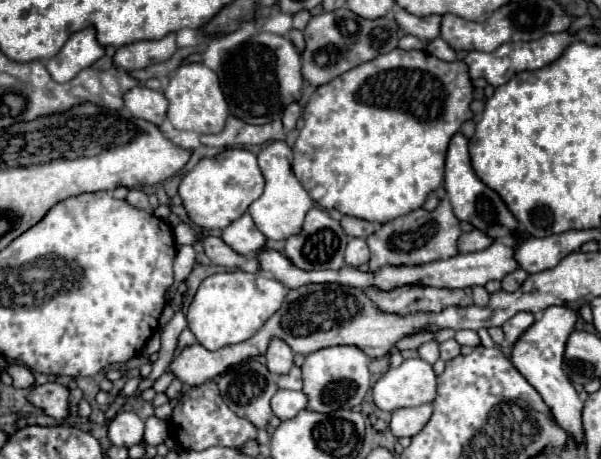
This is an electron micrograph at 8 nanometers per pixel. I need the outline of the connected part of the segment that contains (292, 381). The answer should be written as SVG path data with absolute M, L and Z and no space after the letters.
M293 366L291 374L287 374L287 378L279 378L279 386L281 388L289 388L289 390L301 390L303 388L301 370L297 366Z

